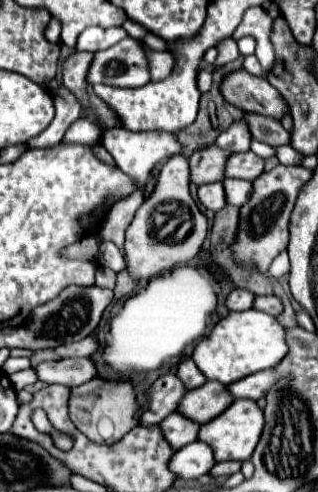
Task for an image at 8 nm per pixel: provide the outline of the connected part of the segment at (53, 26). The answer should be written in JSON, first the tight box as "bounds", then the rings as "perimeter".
{"bounds":[45,17,61,43],"perimeter":[[[53,17],[51,23],[49,23],[47,29],[45,29],[45,37],[47,37],[47,41],[51,41],[51,43],[59,43],[59,39],[61,39],[59,35],[61,35],[61,23],[59,23],[57,17]]]}

